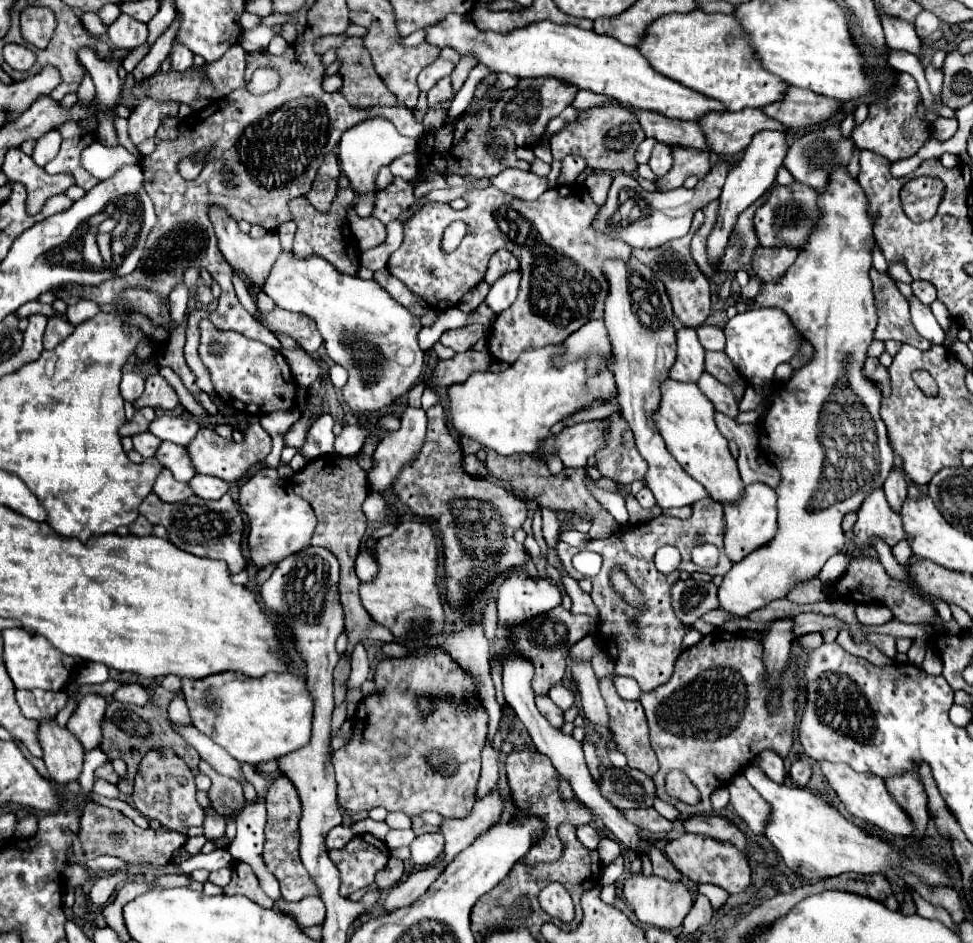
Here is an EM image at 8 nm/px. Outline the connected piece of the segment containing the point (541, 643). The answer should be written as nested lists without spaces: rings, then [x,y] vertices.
[[[555,607],[543,615],[537,615],[535,619],[531,619],[531,623],[525,623],[523,627],[513,631],[511,637],[515,639],[519,651],[523,651],[523,655],[527,655],[535,663],[535,679],[533,679],[535,695],[547,695],[549,687],[563,679],[571,645],[583,639],[597,625],[599,625],[599,617],[571,615],[563,607]]]

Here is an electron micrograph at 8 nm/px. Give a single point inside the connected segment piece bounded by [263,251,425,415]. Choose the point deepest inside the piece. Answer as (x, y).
(365, 330)

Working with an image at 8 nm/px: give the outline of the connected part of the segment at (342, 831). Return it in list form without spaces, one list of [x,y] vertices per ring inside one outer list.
[[[337,825],[335,829],[331,829],[331,831],[327,833],[325,845],[327,845],[327,849],[341,849],[341,847],[345,847],[345,843],[347,843],[353,835],[355,835],[355,833],[351,831],[351,827]]]

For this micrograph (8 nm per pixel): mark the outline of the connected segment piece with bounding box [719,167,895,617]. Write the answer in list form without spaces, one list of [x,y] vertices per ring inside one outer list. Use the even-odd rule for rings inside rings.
[[[839,167],[825,189],[825,195],[819,197],[819,207],[823,217],[805,247],[799,251],[793,267],[777,283],[765,283],[763,291],[755,299],[761,307],[783,309],[791,317],[793,325],[799,327],[803,337],[813,345],[813,357],[807,365],[795,369],[785,383],[775,385],[773,401],[769,403],[759,429],[761,453],[781,473],[781,485],[777,487],[779,531],[765,549],[749,553],[723,577],[719,587],[719,609],[733,617],[747,617],[771,601],[783,599],[797,583],[817,577],[823,563],[831,555],[841,553],[845,545],[845,533],[841,529],[843,515],[847,511],[857,511],[859,503],[863,503],[875,487],[883,485],[883,479],[895,465],[895,453],[889,445],[887,427],[879,415],[883,399],[881,389],[863,373],[863,363],[877,323],[869,279],[873,223],[867,213],[867,199],[847,169]]]

